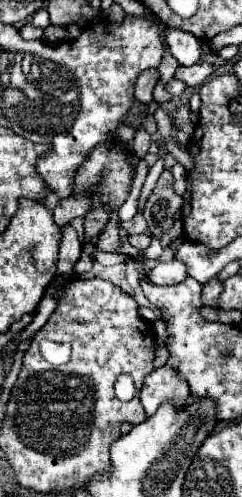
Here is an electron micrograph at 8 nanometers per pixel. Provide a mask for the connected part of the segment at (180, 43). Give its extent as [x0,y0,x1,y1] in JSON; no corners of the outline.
[166,28,202,66]

